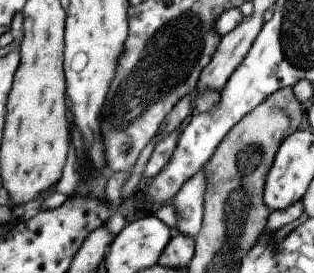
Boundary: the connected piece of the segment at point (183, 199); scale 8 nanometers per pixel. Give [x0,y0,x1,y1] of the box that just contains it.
[170,169,206,237]

